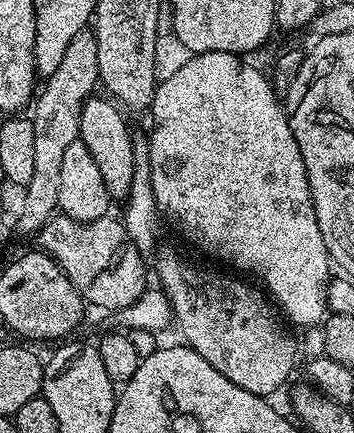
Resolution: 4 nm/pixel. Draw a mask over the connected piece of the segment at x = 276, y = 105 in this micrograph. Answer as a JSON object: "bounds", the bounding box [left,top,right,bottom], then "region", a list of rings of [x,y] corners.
{"bounds":[149,51,333,329],"region":[[[210,51],[200,55],[192,54],[164,83],[162,80],[156,86],[155,96],[149,108],[149,116],[151,115],[149,161],[151,162],[153,197],[157,197],[160,216],[166,222],[168,219],[193,246],[200,247],[211,259],[220,259],[221,262],[236,267],[236,269],[231,268],[236,272],[244,271],[244,273],[239,272],[244,276],[256,275],[260,279],[258,282],[265,288],[266,294],[277,304],[278,310],[288,320],[291,318],[299,329],[306,329],[322,324],[328,314],[327,284],[333,275],[333,264],[325,245],[325,237],[321,237],[321,225],[317,225],[317,213],[313,209],[313,197],[309,189],[309,177],[305,173],[305,161],[301,157],[301,149],[297,149],[297,137],[293,137],[293,129],[289,129],[284,104],[275,88],[272,87],[270,78],[264,72],[262,75],[253,64],[246,63],[247,61],[246,58],[238,55],[220,51]]]}

